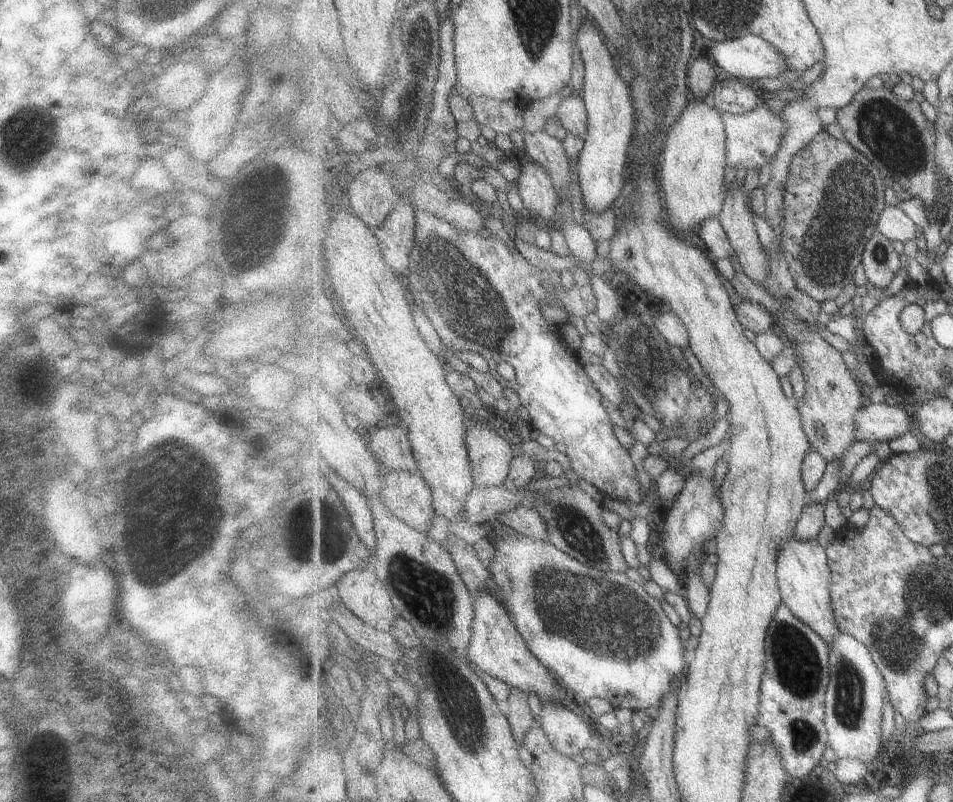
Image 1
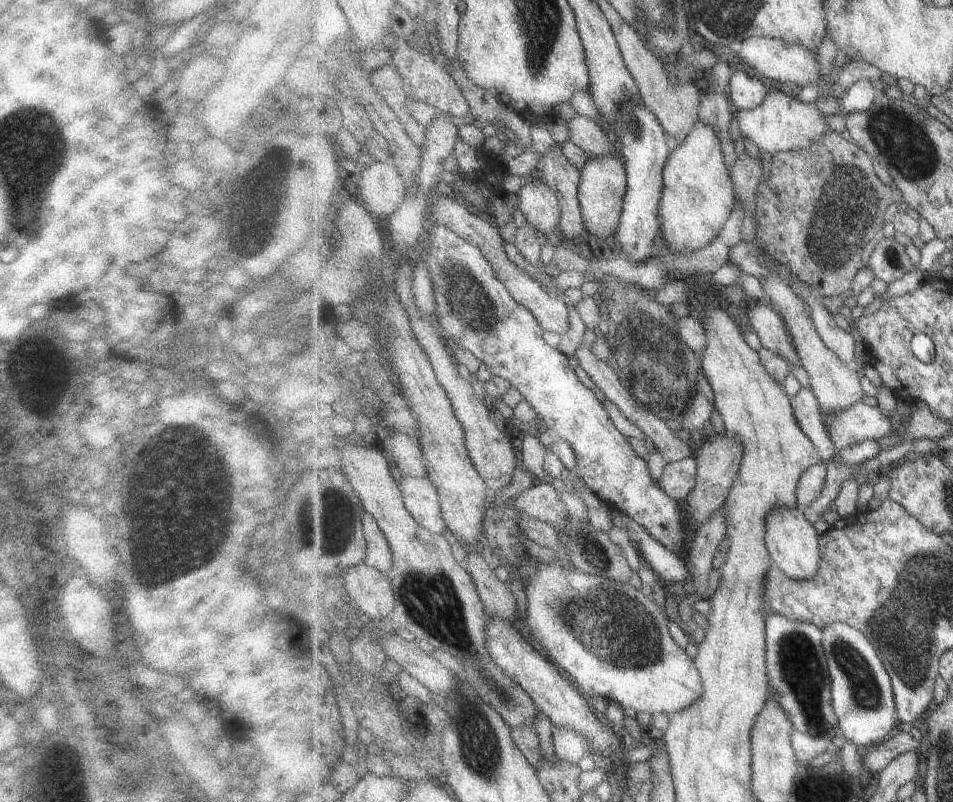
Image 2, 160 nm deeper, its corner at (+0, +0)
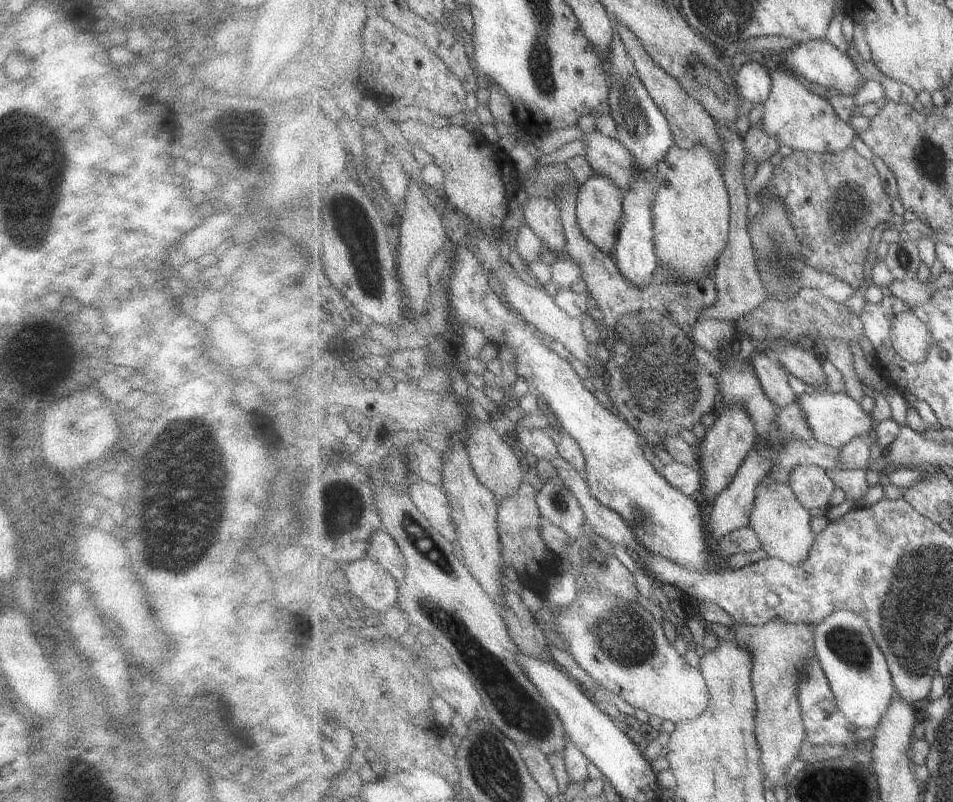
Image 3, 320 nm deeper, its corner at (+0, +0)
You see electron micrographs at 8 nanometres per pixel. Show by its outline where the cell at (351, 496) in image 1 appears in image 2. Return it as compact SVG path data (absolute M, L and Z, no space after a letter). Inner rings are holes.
M365 510L362 516L362 527L368 542L364 563L387 574L394 565L390 542L386 539L374 516Z

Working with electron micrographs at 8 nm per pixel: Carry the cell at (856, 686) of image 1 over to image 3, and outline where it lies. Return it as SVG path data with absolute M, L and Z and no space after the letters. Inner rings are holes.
M836 610L816 626L814 639L816 656L828 676L841 712L855 728L876 728L897 692L893 671L867 619L852 610Z

